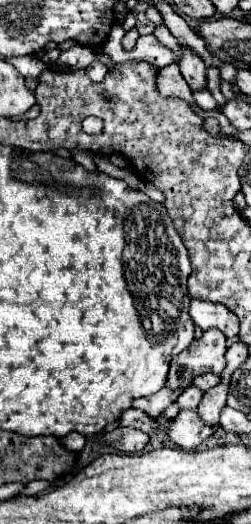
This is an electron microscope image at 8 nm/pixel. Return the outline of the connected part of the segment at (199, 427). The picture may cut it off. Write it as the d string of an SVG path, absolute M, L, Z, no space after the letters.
M196 408L182 410L178 414L178 418L168 428L170 440L174 440L184 450L192 450L192 448L200 446L214 432L216 432L216 428L214 426L206 426Z

